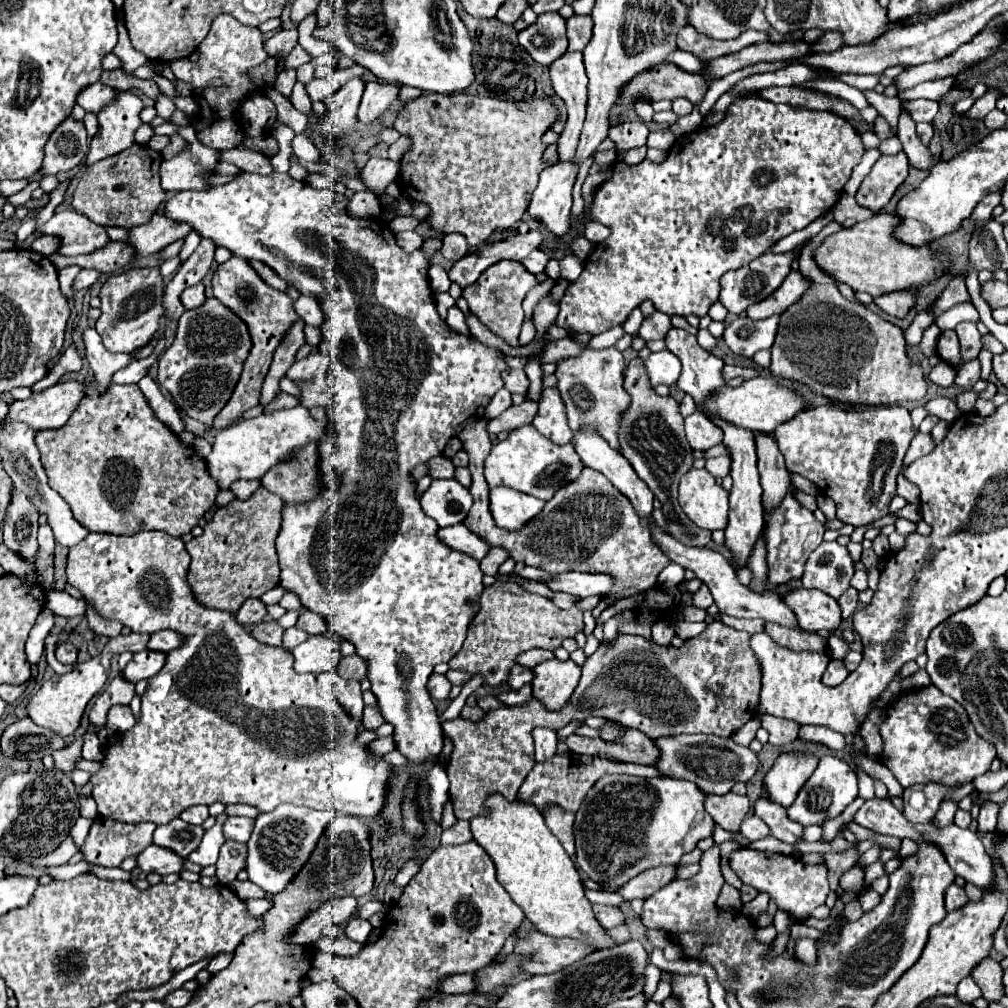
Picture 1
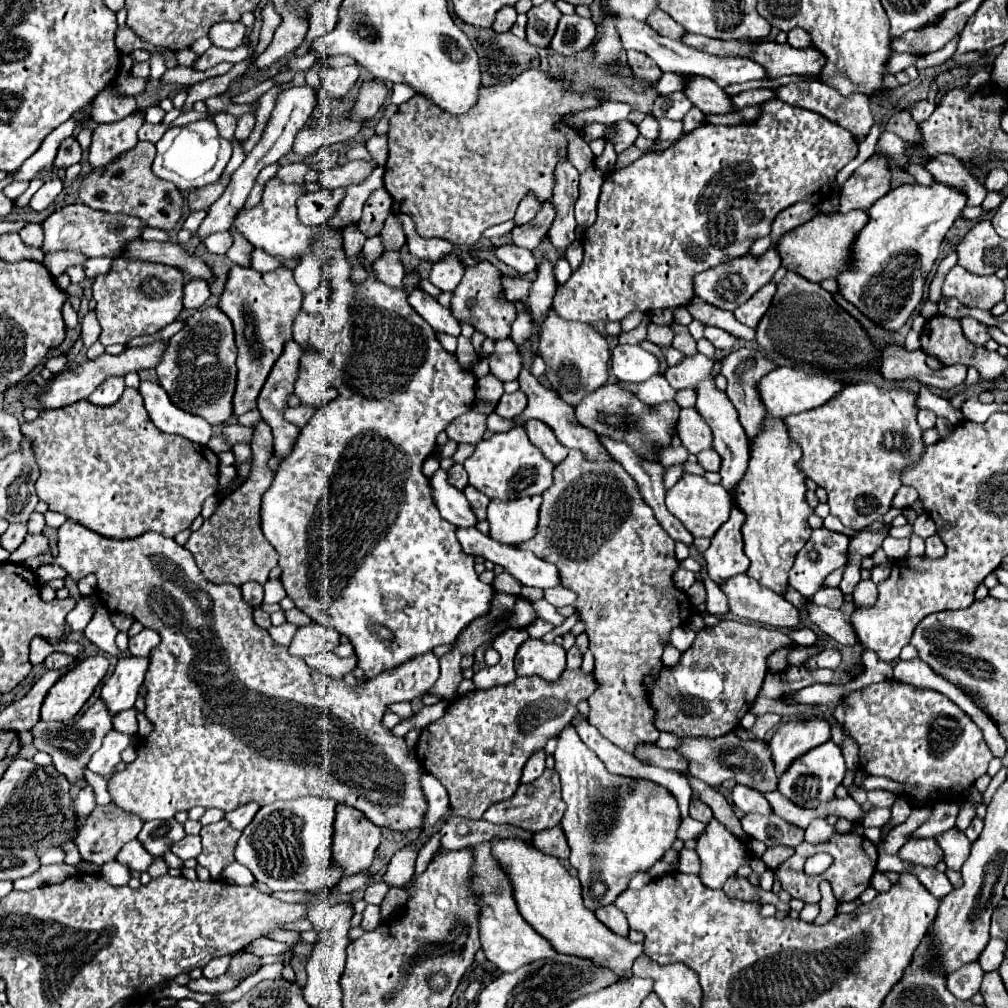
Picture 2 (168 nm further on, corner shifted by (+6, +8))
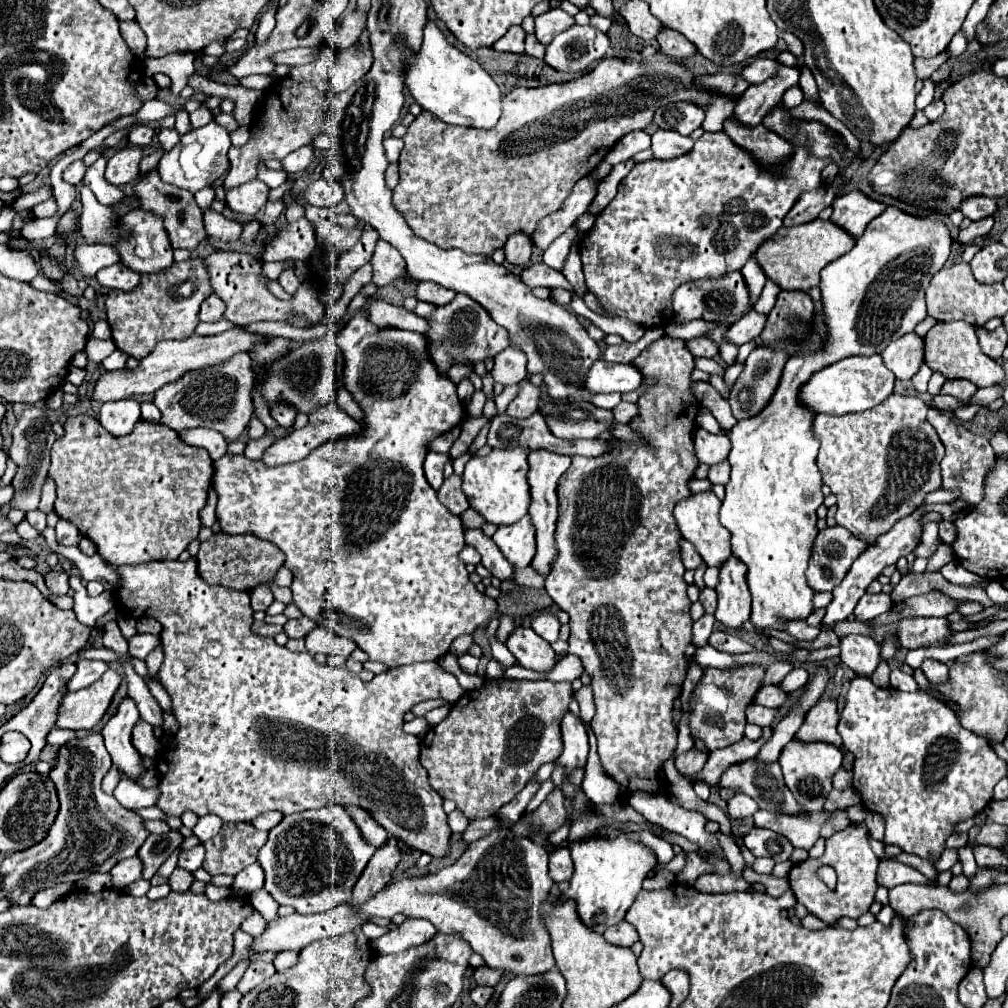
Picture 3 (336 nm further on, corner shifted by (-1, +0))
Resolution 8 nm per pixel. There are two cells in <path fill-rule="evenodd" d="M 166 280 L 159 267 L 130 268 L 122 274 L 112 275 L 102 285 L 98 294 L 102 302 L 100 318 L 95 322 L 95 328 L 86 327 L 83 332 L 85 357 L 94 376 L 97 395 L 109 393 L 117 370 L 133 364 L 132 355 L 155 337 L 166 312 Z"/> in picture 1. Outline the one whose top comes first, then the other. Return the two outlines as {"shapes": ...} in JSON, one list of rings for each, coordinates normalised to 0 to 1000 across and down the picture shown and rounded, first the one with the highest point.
{"shapes":[[[[158,265],[129,266],[121,272],[107,276],[97,292],[101,300],[100,313],[94,320],[94,327],[99,331],[102,342],[109,350],[134,351],[148,337],[154,334],[159,319],[164,314],[164,283],[166,276],[161,275]]],[[[85,324],[82,329],[84,341],[84,354],[88,359],[88,365],[92,370],[95,391],[102,392],[108,390],[112,383],[112,374],[116,367],[132,361],[130,350],[109,350],[108,346],[102,342],[101,335],[92,324]]]]}

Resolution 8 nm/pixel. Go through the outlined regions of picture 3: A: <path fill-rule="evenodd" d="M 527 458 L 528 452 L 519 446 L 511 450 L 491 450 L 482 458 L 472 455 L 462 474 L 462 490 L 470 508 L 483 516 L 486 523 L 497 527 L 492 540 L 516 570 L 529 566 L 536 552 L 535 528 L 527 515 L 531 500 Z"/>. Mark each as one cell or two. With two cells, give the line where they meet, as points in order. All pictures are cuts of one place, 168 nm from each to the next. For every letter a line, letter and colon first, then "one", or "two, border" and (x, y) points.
A: two, border (526, 515), (509, 525), (503, 524), (497, 527)

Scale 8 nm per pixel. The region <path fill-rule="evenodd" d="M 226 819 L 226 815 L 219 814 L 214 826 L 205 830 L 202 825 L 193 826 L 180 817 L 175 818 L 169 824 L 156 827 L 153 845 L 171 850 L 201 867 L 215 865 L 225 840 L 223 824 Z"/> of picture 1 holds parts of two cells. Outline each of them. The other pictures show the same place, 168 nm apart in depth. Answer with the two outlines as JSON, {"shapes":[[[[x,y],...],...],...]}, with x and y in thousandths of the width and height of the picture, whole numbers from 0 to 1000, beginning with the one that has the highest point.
{"shapes":[[[[217,808],[213,813],[213,817],[207,823],[203,823],[198,837],[194,843],[188,845],[186,852],[196,859],[203,860],[213,858],[217,849],[217,843],[223,831],[221,826],[221,817],[225,810]]],[[[177,811],[168,817],[155,820],[152,838],[170,843],[170,846],[185,852],[188,845],[196,841],[202,827],[203,822],[200,818],[191,819]]]]}

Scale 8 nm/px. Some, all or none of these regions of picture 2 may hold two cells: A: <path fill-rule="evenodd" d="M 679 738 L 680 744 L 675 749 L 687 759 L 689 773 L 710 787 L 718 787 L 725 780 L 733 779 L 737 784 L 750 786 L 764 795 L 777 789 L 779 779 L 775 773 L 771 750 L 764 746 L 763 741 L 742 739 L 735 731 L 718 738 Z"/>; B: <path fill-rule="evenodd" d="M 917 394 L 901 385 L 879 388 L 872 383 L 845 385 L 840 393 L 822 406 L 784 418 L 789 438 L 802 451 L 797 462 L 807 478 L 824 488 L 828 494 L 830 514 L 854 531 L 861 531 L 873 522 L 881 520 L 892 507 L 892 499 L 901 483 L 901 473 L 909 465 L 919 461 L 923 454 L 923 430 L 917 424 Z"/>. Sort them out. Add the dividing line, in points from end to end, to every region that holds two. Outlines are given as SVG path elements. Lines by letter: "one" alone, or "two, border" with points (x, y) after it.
A: one
B: one

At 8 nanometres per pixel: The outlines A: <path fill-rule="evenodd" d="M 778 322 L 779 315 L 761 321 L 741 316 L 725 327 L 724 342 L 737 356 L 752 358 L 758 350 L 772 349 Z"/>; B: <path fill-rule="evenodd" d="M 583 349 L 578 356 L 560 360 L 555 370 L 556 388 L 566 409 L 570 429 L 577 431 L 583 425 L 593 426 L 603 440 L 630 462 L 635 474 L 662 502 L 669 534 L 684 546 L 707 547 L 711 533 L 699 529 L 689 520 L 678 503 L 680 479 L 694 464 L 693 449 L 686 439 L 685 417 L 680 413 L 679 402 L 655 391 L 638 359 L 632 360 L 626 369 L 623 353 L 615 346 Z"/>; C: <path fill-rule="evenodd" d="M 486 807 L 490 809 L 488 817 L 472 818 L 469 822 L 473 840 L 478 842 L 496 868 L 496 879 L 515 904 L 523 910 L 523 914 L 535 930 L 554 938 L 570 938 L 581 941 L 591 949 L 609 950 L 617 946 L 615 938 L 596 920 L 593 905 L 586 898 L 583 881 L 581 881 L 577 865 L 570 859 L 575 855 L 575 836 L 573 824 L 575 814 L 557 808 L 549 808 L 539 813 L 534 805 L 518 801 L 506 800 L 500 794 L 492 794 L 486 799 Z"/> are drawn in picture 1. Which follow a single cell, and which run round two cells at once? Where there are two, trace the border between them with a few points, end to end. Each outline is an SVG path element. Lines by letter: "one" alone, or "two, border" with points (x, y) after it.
A: one
B: two, border (625, 368), (622, 384), (630, 401), (618, 419), (616, 436), (619, 449)
C: two, border (543, 813), (545, 825), (570, 857)

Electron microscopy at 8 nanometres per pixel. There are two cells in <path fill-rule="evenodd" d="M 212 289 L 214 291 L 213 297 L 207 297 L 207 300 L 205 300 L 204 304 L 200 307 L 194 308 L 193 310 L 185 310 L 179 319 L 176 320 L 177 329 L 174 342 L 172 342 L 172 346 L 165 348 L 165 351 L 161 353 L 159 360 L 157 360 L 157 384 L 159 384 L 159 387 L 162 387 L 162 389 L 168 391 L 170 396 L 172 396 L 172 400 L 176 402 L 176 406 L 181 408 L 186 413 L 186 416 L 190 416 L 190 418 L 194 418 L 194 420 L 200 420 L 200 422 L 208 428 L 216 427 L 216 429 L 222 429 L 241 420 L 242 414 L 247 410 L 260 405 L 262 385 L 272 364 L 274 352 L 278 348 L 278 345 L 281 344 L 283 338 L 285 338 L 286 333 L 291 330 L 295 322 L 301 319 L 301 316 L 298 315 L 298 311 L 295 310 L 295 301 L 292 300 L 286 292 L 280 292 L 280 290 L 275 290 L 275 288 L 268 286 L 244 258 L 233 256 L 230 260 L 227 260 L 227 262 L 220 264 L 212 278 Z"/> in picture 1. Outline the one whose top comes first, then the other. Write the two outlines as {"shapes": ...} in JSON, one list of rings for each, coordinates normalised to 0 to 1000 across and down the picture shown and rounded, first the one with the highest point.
{"shapes":[[[[231,254],[218,262],[210,276],[210,287],[211,295],[243,319],[249,335],[248,350],[242,359],[236,382],[211,420],[214,426],[220,426],[239,417],[240,411],[245,407],[258,402],[260,382],[270,361],[272,349],[299,313],[293,308],[293,299],[284,290],[266,284],[242,256]]],[[[205,295],[200,304],[191,308],[184,308],[175,317],[176,326],[173,339],[158,353],[156,381],[167,388],[175,403],[180,405],[185,413],[198,417],[204,424],[211,424],[213,415],[219,410],[224,400],[236,382],[236,377],[241,366],[242,359],[248,350],[248,330],[241,317],[236,315],[230,308],[227,308],[217,300],[214,295]]]]}

